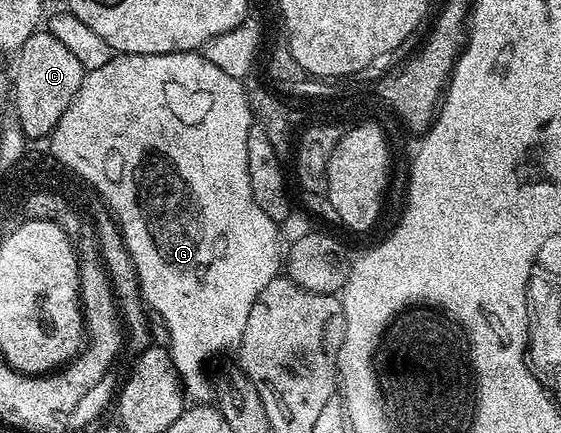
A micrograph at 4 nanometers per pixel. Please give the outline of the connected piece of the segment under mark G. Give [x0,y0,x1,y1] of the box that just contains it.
[61,51,283,402]

